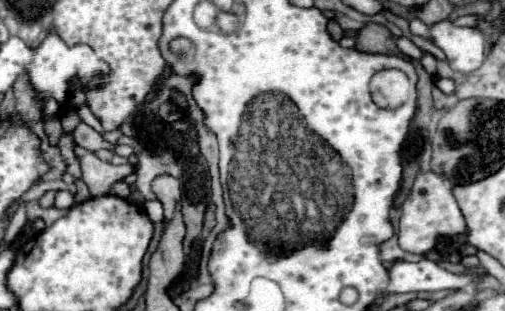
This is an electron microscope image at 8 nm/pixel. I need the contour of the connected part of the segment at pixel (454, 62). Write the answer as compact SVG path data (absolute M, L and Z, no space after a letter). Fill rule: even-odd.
M413 18L409 30L437 44L447 54L449 66L457 72L473 72L485 60L485 36L477 28L459 28L449 20L425 26L419 18Z

